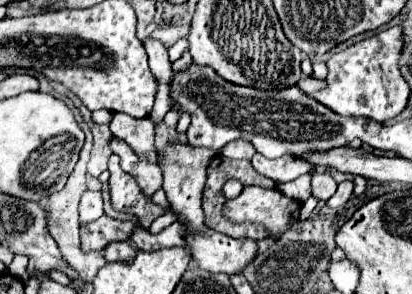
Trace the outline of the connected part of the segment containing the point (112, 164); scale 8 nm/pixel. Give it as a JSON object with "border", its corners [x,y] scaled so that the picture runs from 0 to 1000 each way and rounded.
{"border":[[[272,524],[262,551],[267,578],[267,660],[272,660],[272,701],[291,721],[316,721],[340,741],[340,762],[359,782],[369,748],[393,728],[388,701],[379,701],[350,653],[335,639],[335,619],[325,599],[301,585],[286,565],[286,531]]]}

